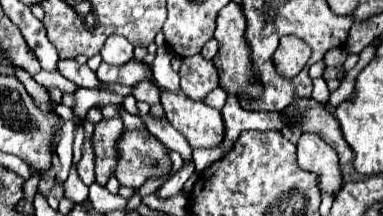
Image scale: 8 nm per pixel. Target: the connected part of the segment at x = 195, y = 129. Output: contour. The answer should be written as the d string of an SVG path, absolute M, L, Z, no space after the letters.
M164 90L162 104L168 122L184 134L192 148L216 148L224 138L222 114L204 102L190 100L184 92Z

